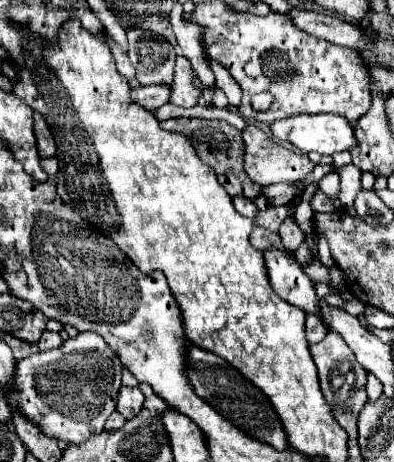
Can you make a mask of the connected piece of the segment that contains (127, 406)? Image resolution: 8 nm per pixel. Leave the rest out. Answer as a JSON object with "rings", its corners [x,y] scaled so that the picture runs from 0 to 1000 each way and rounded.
{"rings":[[[312,835],[302,844],[302,866],[297,866],[297,887],[322,905],[332,909],[363,879],[363,848],[353,840],[327,840],[327,835]]]}

